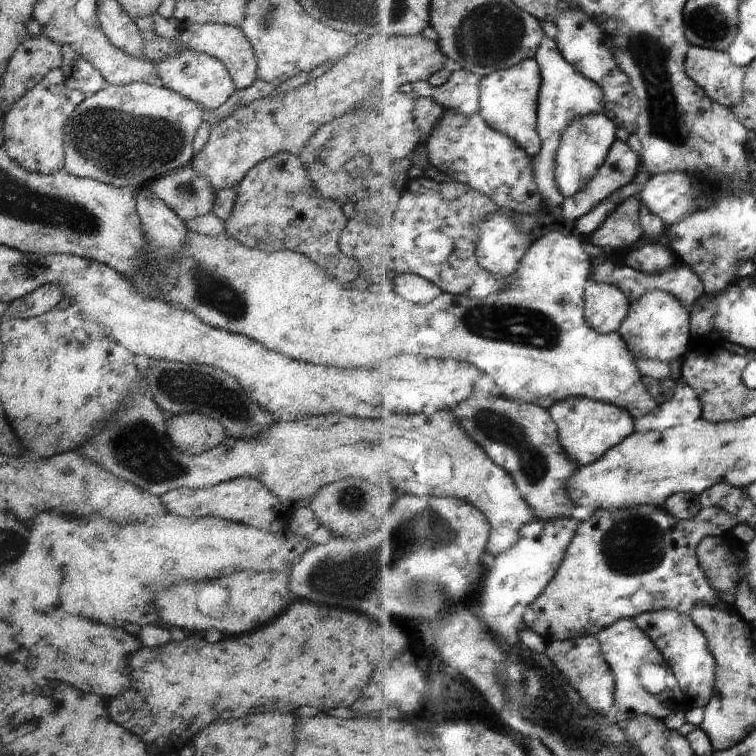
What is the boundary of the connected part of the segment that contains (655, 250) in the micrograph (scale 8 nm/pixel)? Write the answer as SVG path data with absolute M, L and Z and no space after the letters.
M645 244L630 249L626 256L625 264L646 272L646 274L662 274L682 261L674 250L670 250L662 244Z

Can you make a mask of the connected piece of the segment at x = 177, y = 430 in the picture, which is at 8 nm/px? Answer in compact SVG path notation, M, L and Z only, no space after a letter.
M168 414L166 434L184 454L202 454L218 446L227 436L218 420L204 414Z

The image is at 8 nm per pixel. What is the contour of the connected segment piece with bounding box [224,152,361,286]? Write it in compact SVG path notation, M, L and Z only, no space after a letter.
M280 152L264 162L260 162L246 173L235 189L236 198L232 206L232 214L226 218L226 234L235 238L239 244L244 244L248 248L262 250L262 252L276 252L291 250L292 252L304 254L306 258L314 264L318 264L326 277L334 278L343 286L354 286L356 280L360 281L360 266L354 258L348 258L346 254L338 248L338 238L340 232L348 224L348 218L342 214L342 206L336 202L330 202L316 193L312 180L308 178L308 172L304 170L304 165L300 157L289 152Z

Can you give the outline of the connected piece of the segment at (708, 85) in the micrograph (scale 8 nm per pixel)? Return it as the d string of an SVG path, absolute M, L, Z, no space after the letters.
M692 47L687 58L687 70L718 104L734 109L742 102L747 68L738 66L730 52Z

